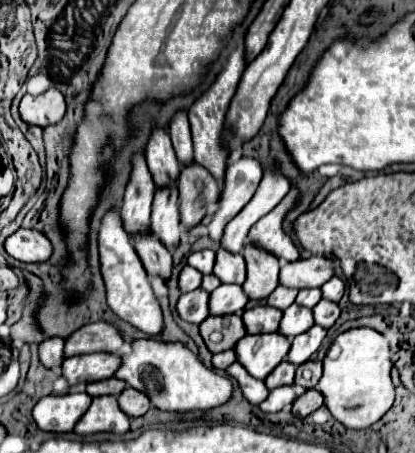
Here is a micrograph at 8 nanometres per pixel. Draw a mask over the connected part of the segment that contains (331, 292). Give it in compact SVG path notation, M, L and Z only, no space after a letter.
M331 277L331 279L321 287L321 291L323 291L323 299L329 299L329 301L333 301L333 303L339 303L339 299L341 299L343 293L345 293L345 285L343 285L343 281L341 281L339 277Z

